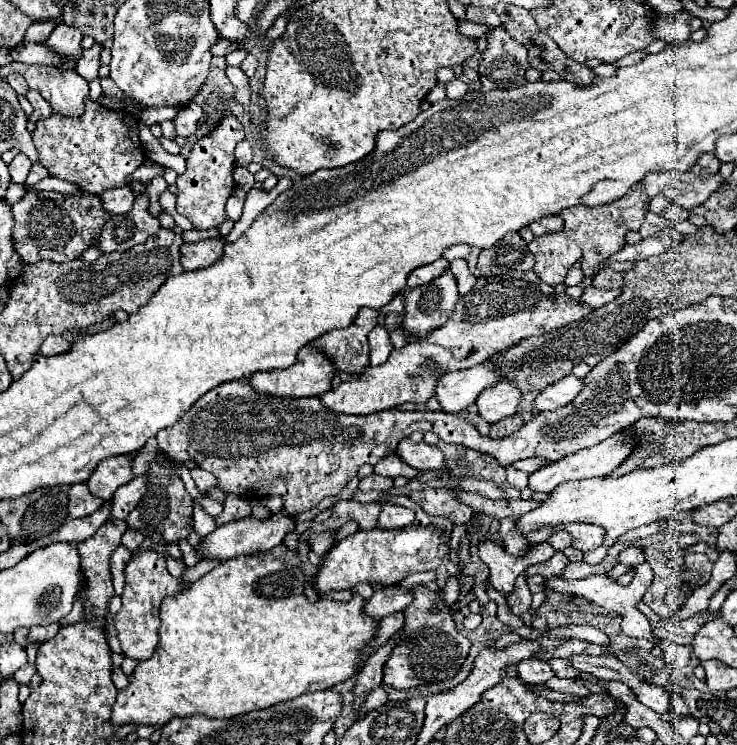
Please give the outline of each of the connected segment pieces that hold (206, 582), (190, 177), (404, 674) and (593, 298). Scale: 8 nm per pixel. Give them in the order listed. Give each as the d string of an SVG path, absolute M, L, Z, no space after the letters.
M255 553L223 561L211 573L195 581L183 595L175 595L161 605L159 645L149 661L141 661L129 679L129 687L117 693L113 723L165 725L173 717L207 715L229 719L249 711L267 709L281 701L309 691L331 689L353 677L361 665L361 651L377 631L377 619L363 611L365 599L353 595L351 601L309 601L305 595L305 573L301 567L287 569L271 553Z
M225 115L215 131L211 131L207 137L199 139L191 155L187 159L187 171L177 177L177 213L187 217L195 229L211 229L219 227L227 215L225 215L225 203L235 187L231 179L231 171L235 167L235 147L239 141L243 141L245 133L241 123L235 119L235 115Z
M417 585L413 593L415 599L405 609L407 615L403 627L403 641L393 649L391 659L385 663L383 669L383 683L391 689L411 689L447 681L453 675L457 675L471 649L471 641L461 631L457 631L455 621L449 615L449 609L439 611L439 615L431 613L433 603L437 601L437 591L429 591L423 585Z
M585 287L581 297L579 297L579 303L583 305L589 305L589 307L601 307L601 305L607 305L611 303L621 291L619 289L597 289L597 287Z

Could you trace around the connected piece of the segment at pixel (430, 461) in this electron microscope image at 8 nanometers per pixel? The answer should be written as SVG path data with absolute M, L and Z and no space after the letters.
M409 437L402 439L397 446L397 457L403 459L407 465L429 471L429 469L441 469L443 467L443 453L435 445L427 445L425 441L413 443Z

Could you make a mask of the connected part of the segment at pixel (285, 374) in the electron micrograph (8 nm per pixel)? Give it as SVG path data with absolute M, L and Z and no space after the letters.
M311 345L303 347L299 351L297 363L289 369L279 369L279 371L257 371L255 375L251 375L251 385L253 389L257 389L259 393L267 393L267 395L277 395L277 397L319 397L325 391L331 389L331 381L335 377L335 367L333 363L327 359L327 355Z

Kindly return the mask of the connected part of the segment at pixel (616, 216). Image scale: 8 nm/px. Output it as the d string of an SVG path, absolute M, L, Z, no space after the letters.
M663 171L663 173L651 173L647 175L643 181L635 183L635 187L631 187L631 191L627 191L627 195L623 195L621 199L607 203L607 205L599 205L599 207L571 207L565 209L561 213L561 217L565 219L565 227L559 233L551 233L551 235L541 235L535 237L527 247L535 257L535 265L533 271L535 275L539 275L539 279L543 279L547 285L559 285L563 283L567 271L581 261L581 269L585 275L593 275L595 267L609 259L615 251L625 247L625 233L631 229L639 229L641 223L645 221L645 203L649 199L653 199L655 195L665 195L667 199L671 199L675 205L685 207L685 209L693 209L699 203L703 203L705 199L709 199L711 193L715 193L719 189L719 175L711 175L709 179L699 179L693 173L677 173L677 171Z

